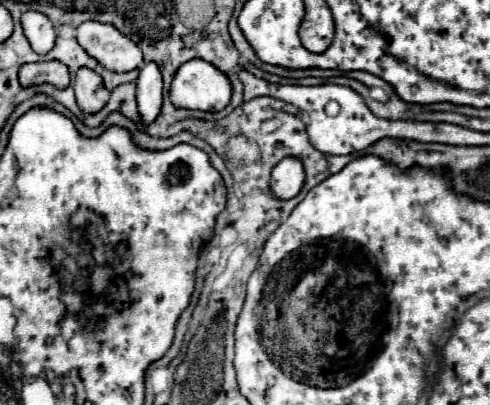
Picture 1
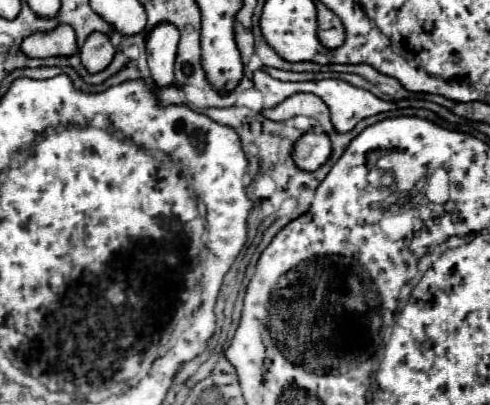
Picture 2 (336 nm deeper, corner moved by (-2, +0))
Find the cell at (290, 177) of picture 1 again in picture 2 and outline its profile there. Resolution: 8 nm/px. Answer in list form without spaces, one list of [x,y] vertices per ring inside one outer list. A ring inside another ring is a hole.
[[[311,129],[305,135],[301,135],[299,141],[295,143],[293,161],[297,167],[305,171],[319,169],[329,157],[331,157],[331,141],[327,133],[319,133]]]

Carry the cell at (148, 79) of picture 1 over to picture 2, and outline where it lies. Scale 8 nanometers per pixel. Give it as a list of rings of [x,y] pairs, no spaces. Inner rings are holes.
[[[159,23],[147,35],[147,63],[151,77],[159,87],[173,83],[173,63],[179,43],[179,31],[173,23]]]

